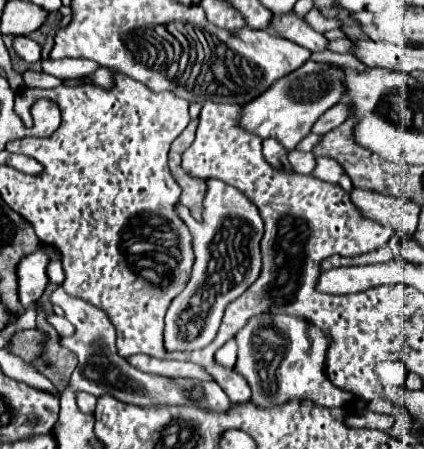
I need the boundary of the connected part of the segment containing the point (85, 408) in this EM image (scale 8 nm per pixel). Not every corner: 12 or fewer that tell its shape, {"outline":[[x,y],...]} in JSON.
{"outline":[[79,393],[77,405],[83,413],[95,411],[93,395]]}

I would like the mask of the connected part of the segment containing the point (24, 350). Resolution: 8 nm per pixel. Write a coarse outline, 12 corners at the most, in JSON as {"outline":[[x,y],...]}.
{"outline":[[37,329],[17,333],[7,345],[31,361],[41,355],[43,335]]}

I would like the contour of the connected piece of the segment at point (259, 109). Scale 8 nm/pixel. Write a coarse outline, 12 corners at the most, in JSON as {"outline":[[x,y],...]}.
{"outline":[[307,61],[239,123],[287,151],[345,95],[343,69]]}

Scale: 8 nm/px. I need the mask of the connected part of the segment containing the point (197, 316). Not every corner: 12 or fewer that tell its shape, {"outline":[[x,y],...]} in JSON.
{"outline":[[207,181],[203,217],[177,213],[195,265],[165,317],[165,349],[213,341],[225,307],[261,273],[263,221]]}

